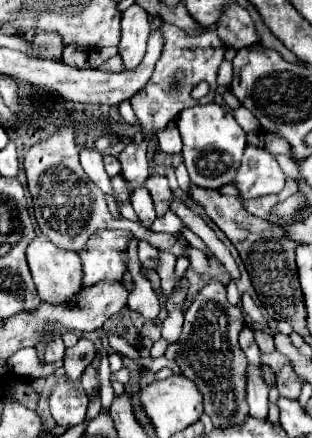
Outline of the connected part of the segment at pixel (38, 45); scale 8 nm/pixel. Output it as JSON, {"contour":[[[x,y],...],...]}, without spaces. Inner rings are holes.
{"contour":[[[28,29],[22,33],[22,37],[32,45],[26,55],[36,55],[52,61],[60,61],[62,57],[62,37],[54,31],[38,31],[38,29]]]}

